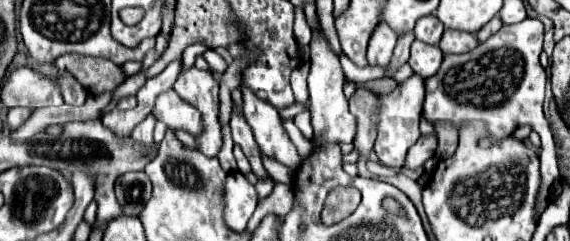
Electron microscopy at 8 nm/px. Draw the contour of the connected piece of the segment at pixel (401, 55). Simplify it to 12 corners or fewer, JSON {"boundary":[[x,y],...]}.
{"boundary":[[413,33],[397,41],[385,77],[391,77],[409,59]]}

